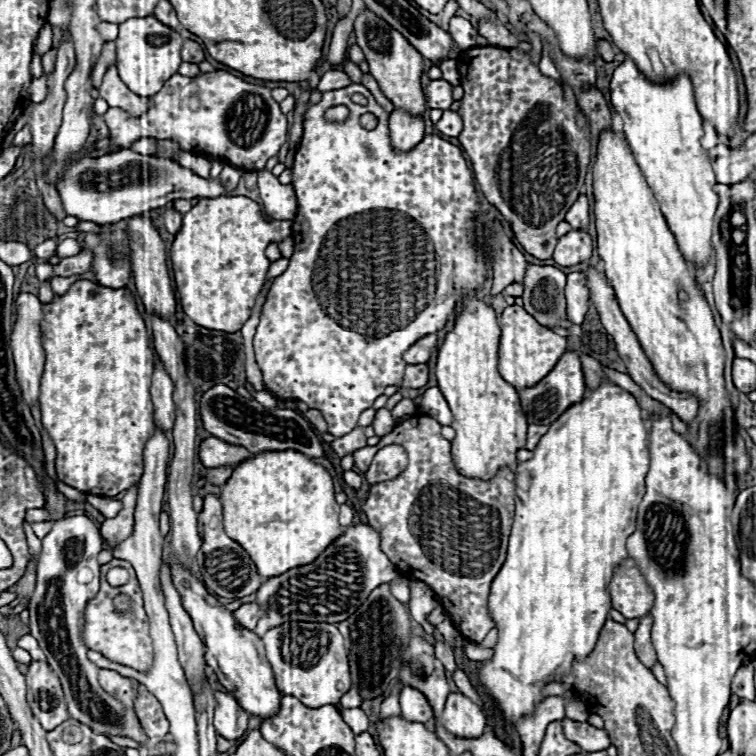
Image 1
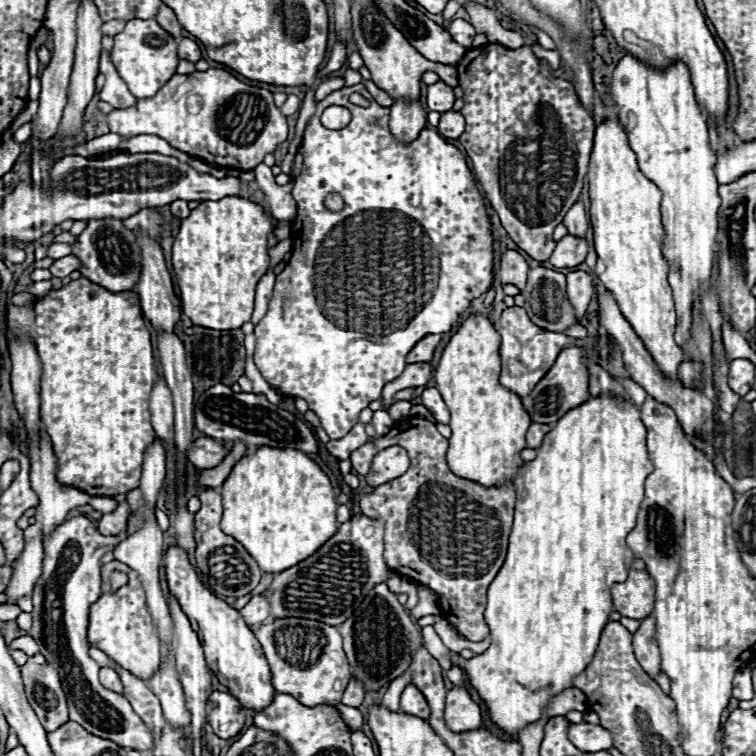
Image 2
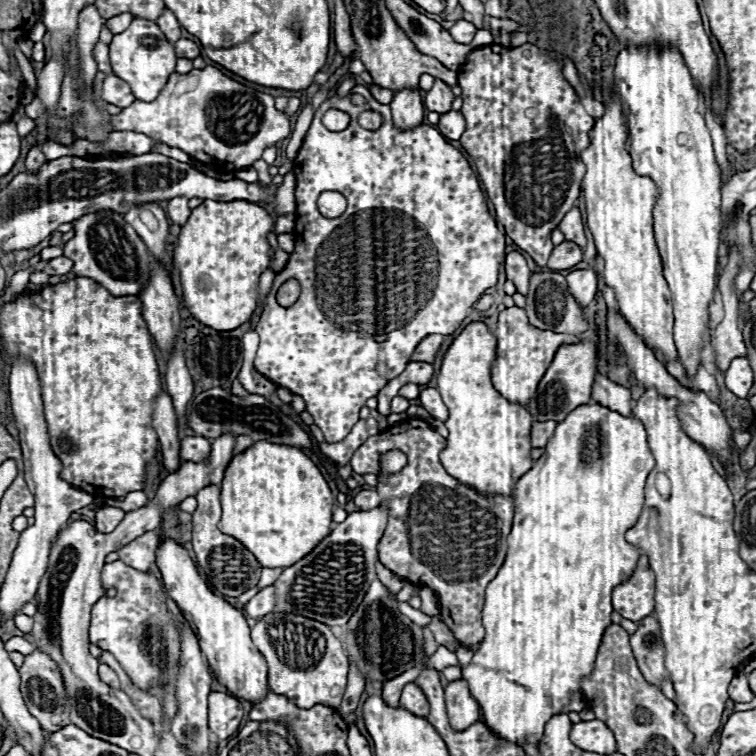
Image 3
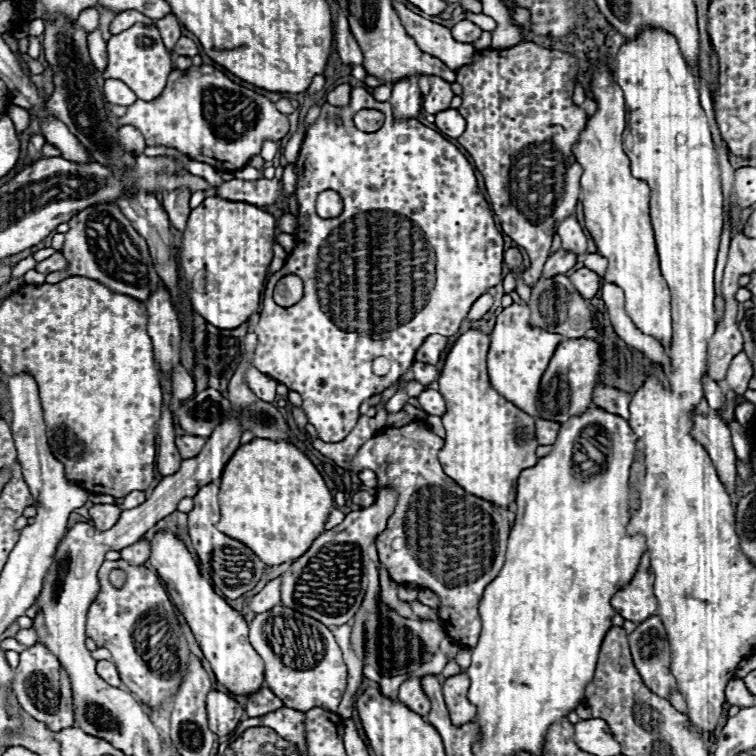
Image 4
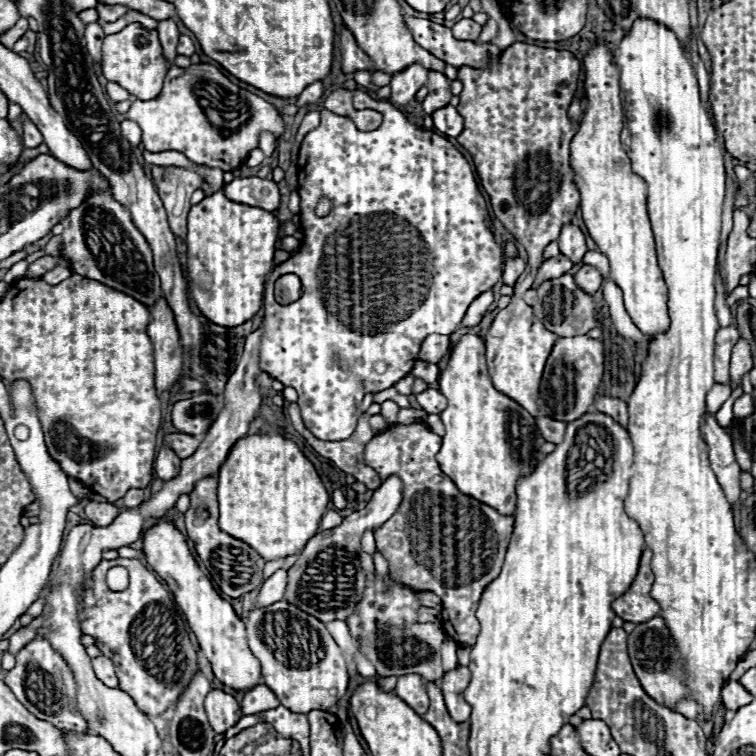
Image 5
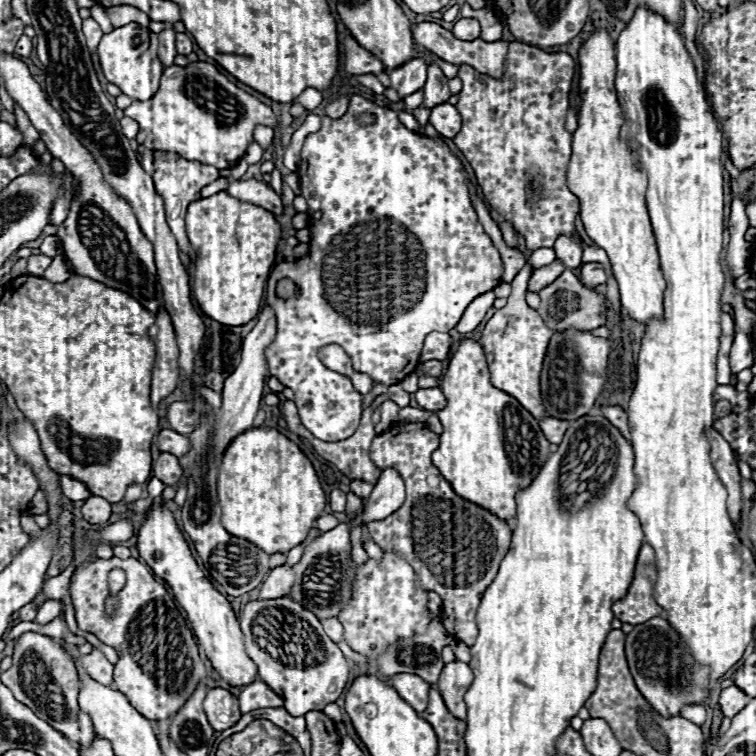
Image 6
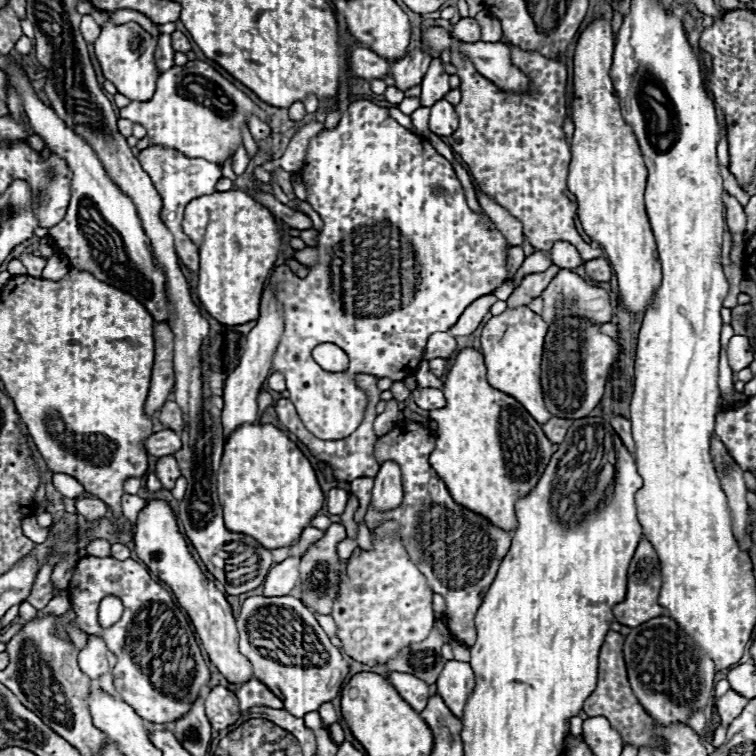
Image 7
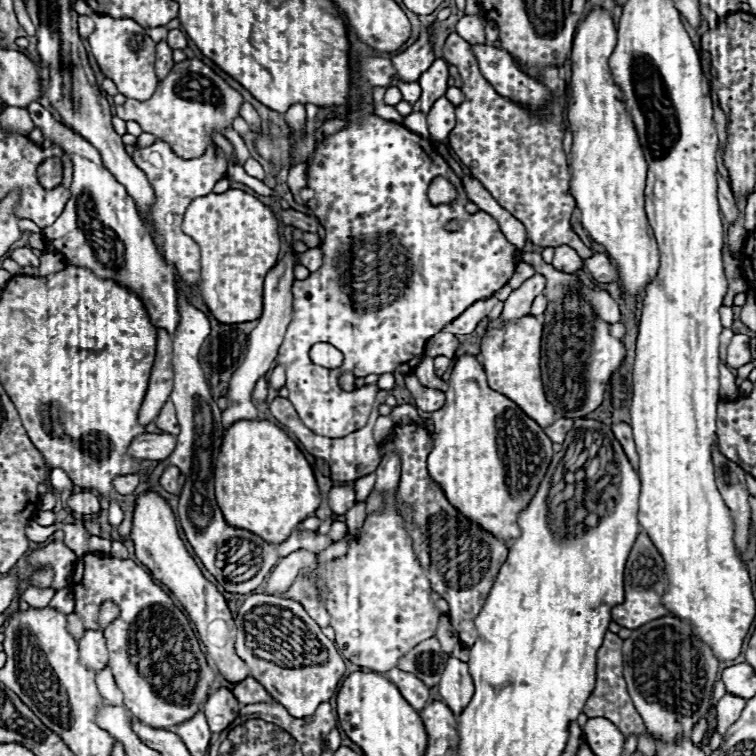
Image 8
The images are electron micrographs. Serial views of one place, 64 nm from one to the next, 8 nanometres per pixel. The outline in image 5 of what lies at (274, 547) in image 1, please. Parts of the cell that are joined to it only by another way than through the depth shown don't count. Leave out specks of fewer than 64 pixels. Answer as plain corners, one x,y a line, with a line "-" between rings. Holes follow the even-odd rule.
254,434
240,438
230,450
226,462
218,472
218,502
220,502
220,528
236,540
252,546
264,560
278,560
304,550
304,544
320,530
322,516
328,510
330,496
314,468
314,464
300,452
300,448
284,436

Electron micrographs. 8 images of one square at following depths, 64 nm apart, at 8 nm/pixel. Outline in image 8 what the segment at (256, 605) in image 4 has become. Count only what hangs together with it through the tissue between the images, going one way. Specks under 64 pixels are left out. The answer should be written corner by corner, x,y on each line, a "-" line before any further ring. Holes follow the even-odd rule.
296,550
290,556
286,556
284,560
280,560
278,566
270,572
266,580
266,594
280,594
284,592
284,588
290,588
298,572
312,560
314,560
314,554
306,550

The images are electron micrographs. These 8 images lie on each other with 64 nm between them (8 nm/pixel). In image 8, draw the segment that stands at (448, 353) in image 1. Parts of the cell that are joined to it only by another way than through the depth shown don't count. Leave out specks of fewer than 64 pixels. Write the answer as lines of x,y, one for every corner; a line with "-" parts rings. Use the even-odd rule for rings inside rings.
464,354
454,364
454,370
448,380
446,404
444,408
432,412
434,420
434,448
428,456
428,472
438,482
450,500
452,506
458,508
466,518
478,522
484,530
492,532
502,540
514,540
520,536
520,528
516,524
518,512
532,500
536,494
548,464
554,456
552,440
544,434
544,430
524,414
522,408
512,404
504,394
492,390
486,382
486,374
476,356

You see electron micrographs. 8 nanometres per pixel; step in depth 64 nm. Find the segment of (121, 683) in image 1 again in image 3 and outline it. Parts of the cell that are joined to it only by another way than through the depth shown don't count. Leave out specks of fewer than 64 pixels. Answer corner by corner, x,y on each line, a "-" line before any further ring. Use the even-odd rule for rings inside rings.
100,664
100,678
110,686
110,688
120,688
120,680
116,672
108,664

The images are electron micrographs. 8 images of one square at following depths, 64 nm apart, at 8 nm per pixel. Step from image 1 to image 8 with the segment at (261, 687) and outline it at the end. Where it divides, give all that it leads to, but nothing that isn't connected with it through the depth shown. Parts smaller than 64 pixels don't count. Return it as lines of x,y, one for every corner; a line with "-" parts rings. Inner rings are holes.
144,492
136,498
136,510
134,510
134,522
132,522
132,532
130,538
134,540
136,546
136,558
148,566
152,576
160,580
164,586
172,590
172,594
178,598
178,602
184,606
188,612
190,620
194,622
198,636
202,644
206,646
206,652
212,656
216,662
220,674
228,680
238,684
240,680
246,680
250,676
248,666
240,656
234,652
234,642
236,642
236,624
234,618
228,610
228,604
224,596
218,592
218,588
208,582
194,558
188,554
176,526
176,518
172,508
164,498
160,498
156,492

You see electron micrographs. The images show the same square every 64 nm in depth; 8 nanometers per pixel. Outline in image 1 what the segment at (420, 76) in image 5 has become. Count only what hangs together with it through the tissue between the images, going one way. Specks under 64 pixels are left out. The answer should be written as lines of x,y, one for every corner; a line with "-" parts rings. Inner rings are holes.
394,110
390,114
390,142
396,150
410,152
422,138
424,138
424,120
422,118
412,118
410,114
406,114
402,110

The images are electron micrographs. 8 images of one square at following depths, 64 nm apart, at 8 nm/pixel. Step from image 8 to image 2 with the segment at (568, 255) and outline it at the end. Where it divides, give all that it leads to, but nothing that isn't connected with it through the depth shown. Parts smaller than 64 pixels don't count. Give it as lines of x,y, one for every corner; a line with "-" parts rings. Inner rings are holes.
578,200
578,202
568,210
568,214
564,216
564,224
568,226
568,234
584,238
586,228
588,228
588,218
586,218
586,210
584,210
584,202
582,202
582,200

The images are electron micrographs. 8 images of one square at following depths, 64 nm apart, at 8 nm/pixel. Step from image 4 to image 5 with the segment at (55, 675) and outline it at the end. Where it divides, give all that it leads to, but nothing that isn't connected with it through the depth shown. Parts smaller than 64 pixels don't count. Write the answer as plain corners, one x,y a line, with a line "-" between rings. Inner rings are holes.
36,638
26,644
16,654
16,666
6,674
4,682
16,694
16,698
40,720
50,722
58,730
74,730
74,732
88,732
88,722
74,712
76,710
76,682
58,652
52,650
48,640

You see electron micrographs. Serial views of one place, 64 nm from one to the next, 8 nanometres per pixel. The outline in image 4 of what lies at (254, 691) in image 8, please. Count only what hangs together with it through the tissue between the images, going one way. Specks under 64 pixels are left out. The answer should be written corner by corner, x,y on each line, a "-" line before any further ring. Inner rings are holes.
260,688
260,692
248,696
248,706
246,706
246,714
250,718
260,718
260,716
266,716
268,712
276,712
284,708
284,702
272,694
270,688

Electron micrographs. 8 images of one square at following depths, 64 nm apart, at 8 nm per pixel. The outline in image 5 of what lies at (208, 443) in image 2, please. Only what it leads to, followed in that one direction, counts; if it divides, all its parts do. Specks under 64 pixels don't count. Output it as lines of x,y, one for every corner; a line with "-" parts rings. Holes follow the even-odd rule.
168,434
166,442
180,458
188,458
196,452
196,448
200,444
200,438
190,436
190,434

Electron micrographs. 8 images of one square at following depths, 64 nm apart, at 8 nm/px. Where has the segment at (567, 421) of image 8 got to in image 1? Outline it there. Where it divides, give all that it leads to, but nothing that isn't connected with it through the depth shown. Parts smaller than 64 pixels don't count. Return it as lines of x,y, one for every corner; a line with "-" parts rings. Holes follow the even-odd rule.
530,424
530,426
528,426
526,448
528,448
528,450
534,450
534,448
536,448
536,444
538,444
538,440
540,440
546,432
548,432
548,428
546,428
546,426
536,426
536,424

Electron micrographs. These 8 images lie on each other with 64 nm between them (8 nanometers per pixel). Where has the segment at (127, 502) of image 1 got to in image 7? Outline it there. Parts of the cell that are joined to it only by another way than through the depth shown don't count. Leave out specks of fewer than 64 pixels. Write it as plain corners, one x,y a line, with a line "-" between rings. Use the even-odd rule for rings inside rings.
96,496
78,498
76,508
78,508
78,514
82,514
88,522
96,522
96,520
104,518
106,512
108,512
108,504
104,504
104,502
102,502
100,498
96,498

